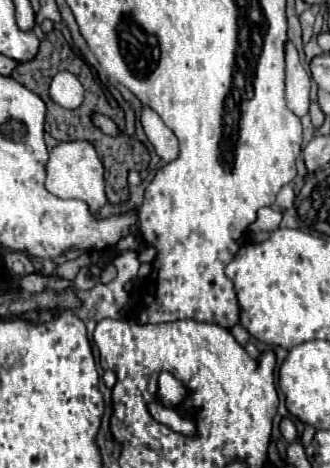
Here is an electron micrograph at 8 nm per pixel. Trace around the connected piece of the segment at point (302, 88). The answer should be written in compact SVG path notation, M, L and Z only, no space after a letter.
M288 41L286 43L286 103L288 109L304 117L310 107L310 75L304 71L296 47Z

